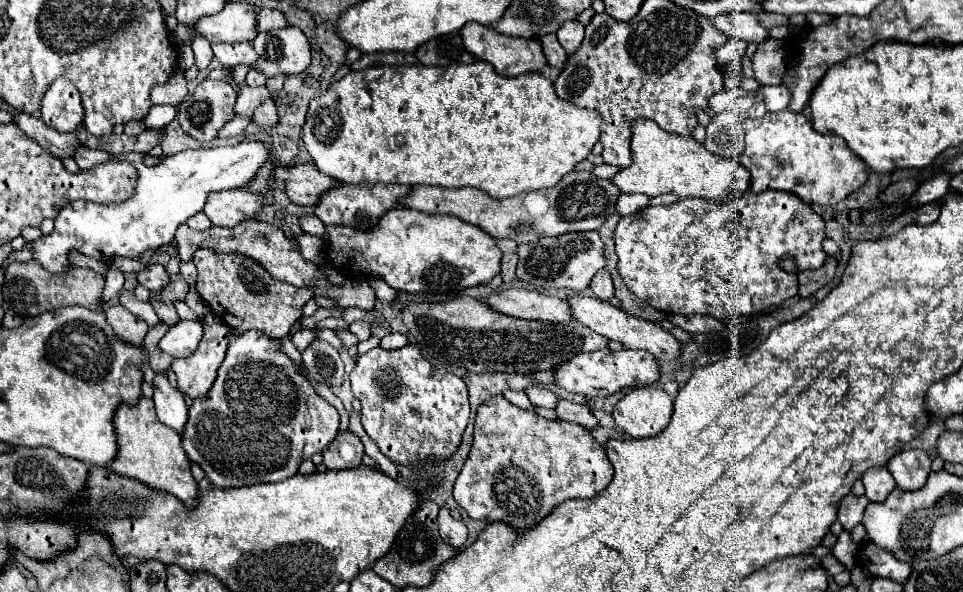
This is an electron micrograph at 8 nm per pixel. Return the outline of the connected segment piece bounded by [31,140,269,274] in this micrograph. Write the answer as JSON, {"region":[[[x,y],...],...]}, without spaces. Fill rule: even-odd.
{"region":[[[243,140],[239,146],[217,146],[177,152],[163,156],[157,166],[145,166],[143,156],[137,152],[121,154],[117,160],[127,160],[137,170],[135,194],[127,202],[99,204],[89,200],[75,200],[61,208],[55,218],[51,234],[43,234],[31,242],[31,256],[45,270],[65,274],[73,268],[69,254],[75,250],[87,258],[106,263],[113,256],[139,260],[145,250],[157,250],[173,240],[175,228],[195,212],[203,210],[209,192],[243,188],[257,174],[267,160],[267,148],[259,140]]]}

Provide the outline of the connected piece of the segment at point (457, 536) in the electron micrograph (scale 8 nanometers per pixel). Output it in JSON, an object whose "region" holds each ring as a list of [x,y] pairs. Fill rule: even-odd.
{"region":[[[441,508],[439,510],[439,532],[441,532],[441,538],[451,544],[453,548],[459,548],[463,546],[463,542],[467,540],[467,526],[461,522],[461,520],[453,520],[449,510],[447,508]]]}

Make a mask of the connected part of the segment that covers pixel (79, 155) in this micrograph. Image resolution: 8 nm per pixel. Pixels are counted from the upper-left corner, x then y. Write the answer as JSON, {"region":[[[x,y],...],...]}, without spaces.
{"region":[[[79,144],[79,146],[75,148],[73,160],[77,162],[79,168],[93,168],[93,166],[97,166],[99,162],[105,162],[105,160],[107,160],[107,152],[89,150],[89,148],[85,148],[85,146]]]}

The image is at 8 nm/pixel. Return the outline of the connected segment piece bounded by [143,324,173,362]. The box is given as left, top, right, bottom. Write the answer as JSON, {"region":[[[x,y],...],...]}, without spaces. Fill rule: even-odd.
{"region":[[[157,324],[153,326],[147,336],[145,336],[145,342],[143,346],[147,346],[147,352],[149,352],[149,360],[151,362],[157,362],[157,360],[173,360],[171,356],[167,356],[165,352],[159,352],[159,340],[163,338],[165,332],[167,332],[167,324]]]}

